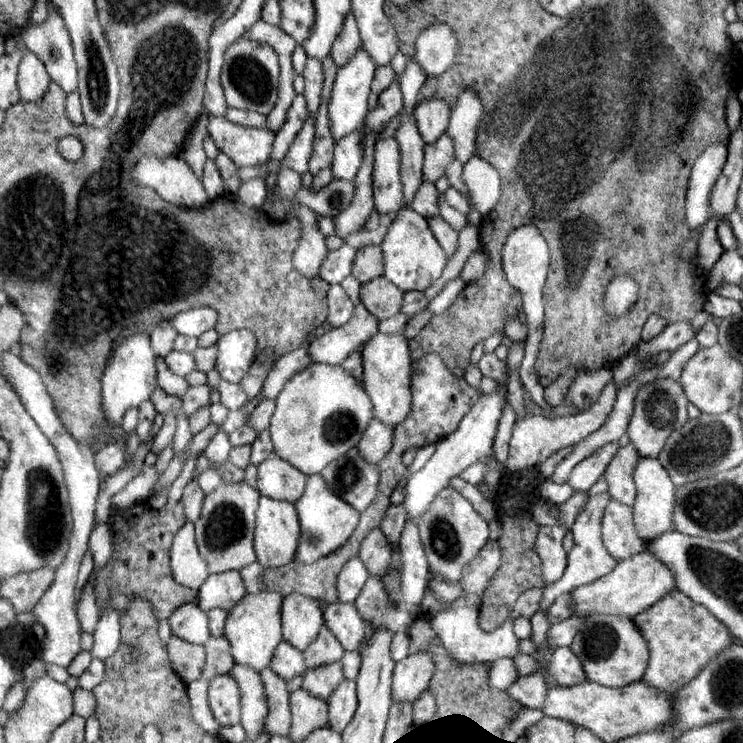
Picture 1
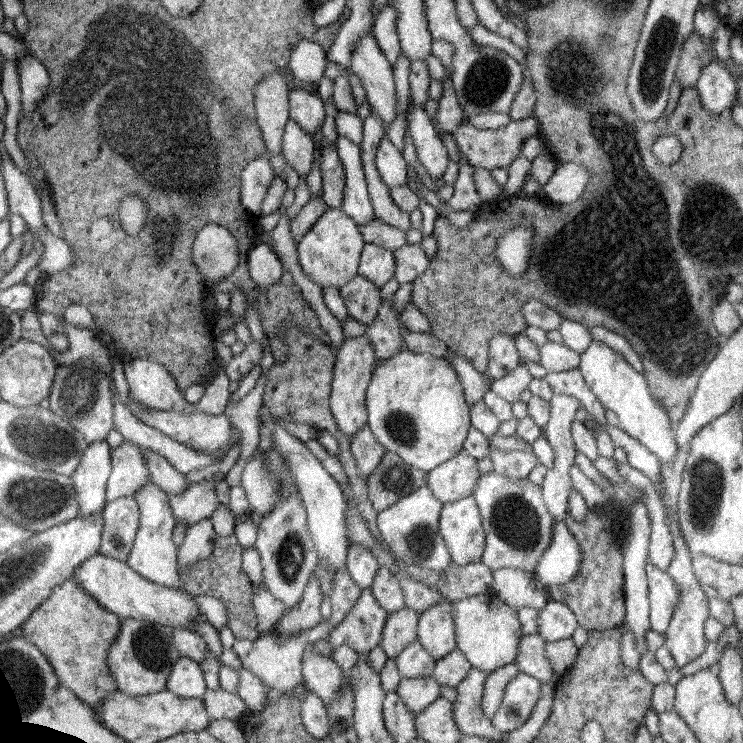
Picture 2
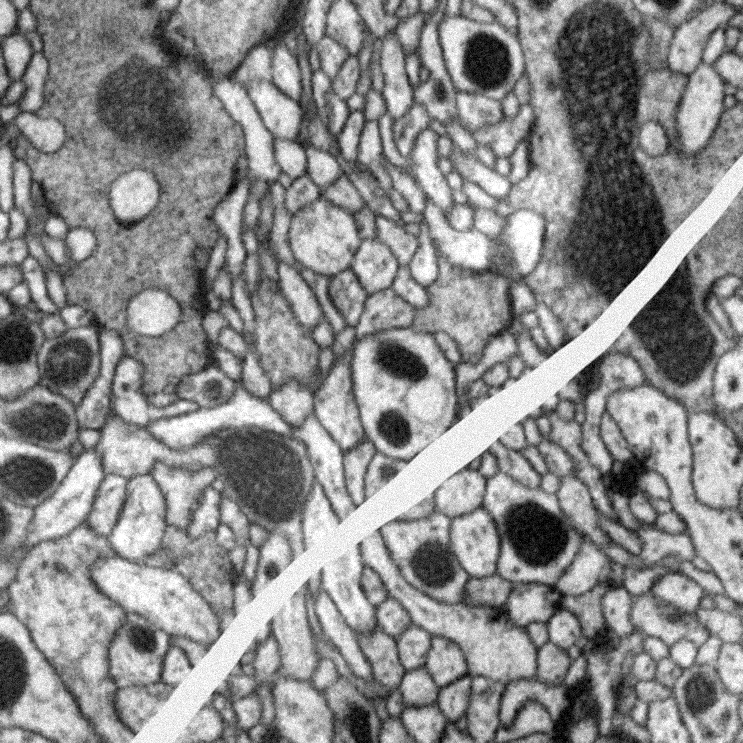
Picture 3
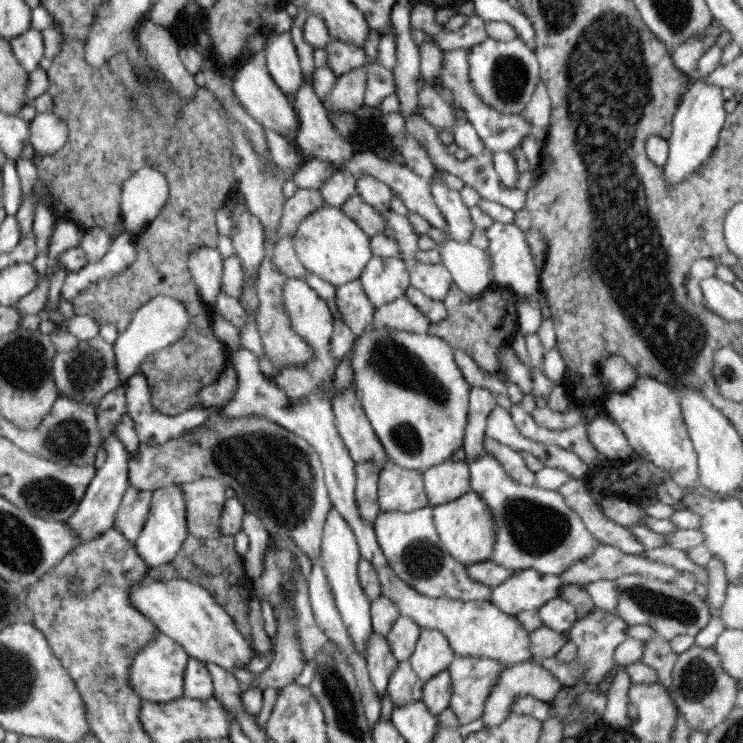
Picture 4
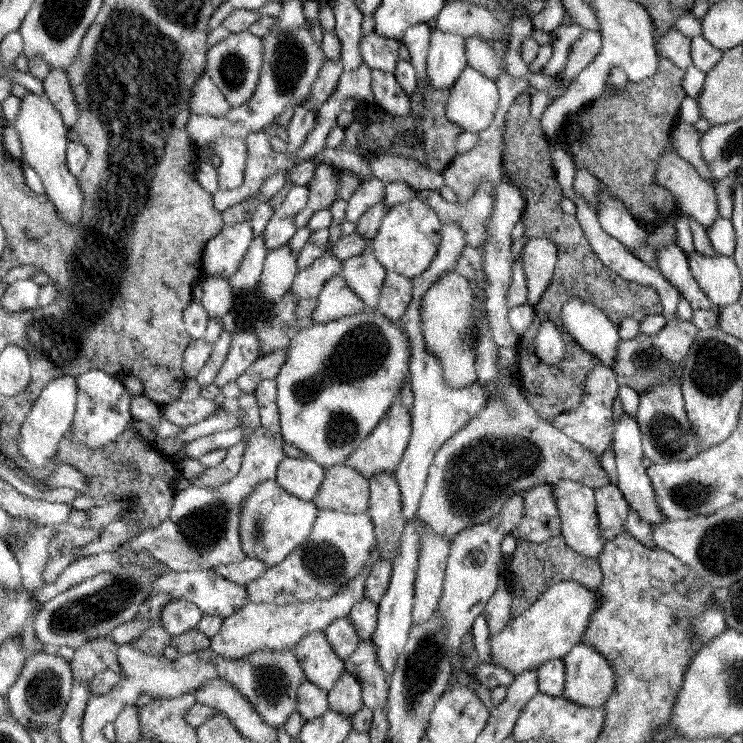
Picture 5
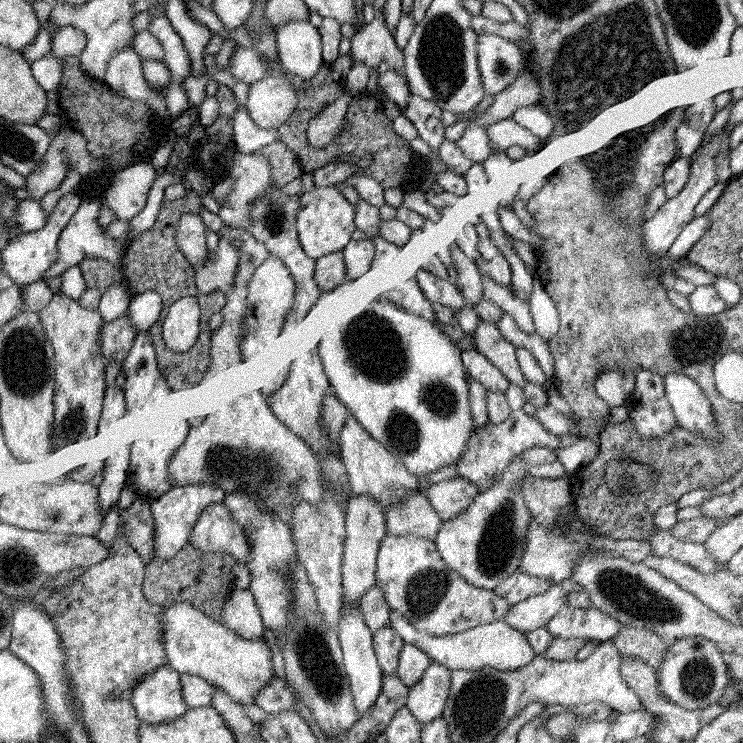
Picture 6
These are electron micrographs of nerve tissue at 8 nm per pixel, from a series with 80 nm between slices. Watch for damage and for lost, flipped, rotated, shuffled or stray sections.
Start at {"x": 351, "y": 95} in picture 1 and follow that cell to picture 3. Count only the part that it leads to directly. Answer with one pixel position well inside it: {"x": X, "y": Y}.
{"x": 344, "y": 24}

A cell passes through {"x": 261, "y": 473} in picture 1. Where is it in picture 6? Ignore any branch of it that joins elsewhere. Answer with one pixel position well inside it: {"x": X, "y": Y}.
{"x": 451, "y": 499}

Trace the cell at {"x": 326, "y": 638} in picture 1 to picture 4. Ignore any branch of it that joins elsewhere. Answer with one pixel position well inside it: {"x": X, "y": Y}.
{"x": 403, "y": 689}

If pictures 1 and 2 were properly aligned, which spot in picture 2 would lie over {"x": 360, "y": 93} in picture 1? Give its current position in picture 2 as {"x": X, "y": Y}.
{"x": 374, "y": 96}

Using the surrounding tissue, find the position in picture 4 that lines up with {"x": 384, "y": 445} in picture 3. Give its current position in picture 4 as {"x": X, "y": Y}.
{"x": 395, "y": 454}

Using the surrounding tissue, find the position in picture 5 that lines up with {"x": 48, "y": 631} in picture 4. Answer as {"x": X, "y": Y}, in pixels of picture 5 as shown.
{"x": 698, "y": 636}

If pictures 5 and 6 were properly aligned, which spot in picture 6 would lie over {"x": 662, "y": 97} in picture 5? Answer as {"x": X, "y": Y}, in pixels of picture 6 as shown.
{"x": 73, "y": 93}

